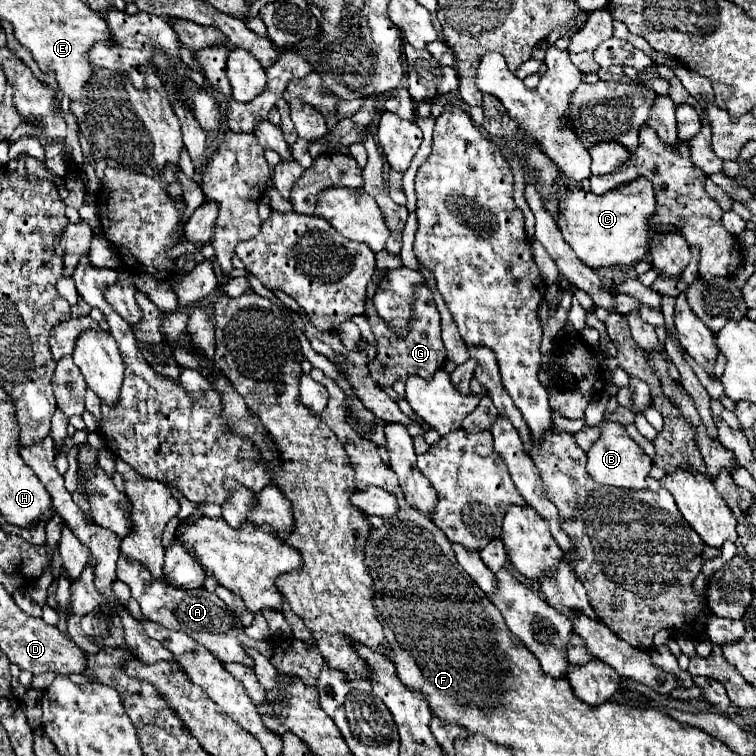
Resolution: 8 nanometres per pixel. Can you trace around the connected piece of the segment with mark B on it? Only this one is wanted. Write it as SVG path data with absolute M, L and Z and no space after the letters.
M604 422L600 426L600 438L588 450L588 474L608 486L618 488L646 488L646 476L652 468L652 460L644 454L644 450L626 434L626 428L616 422Z

